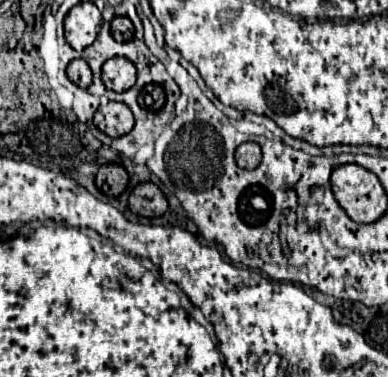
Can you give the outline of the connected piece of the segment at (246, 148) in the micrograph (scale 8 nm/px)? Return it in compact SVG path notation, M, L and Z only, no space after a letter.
M246 141L236 149L236 163L242 169L258 167L260 159L262 159L262 151L260 151L260 145L254 141Z

